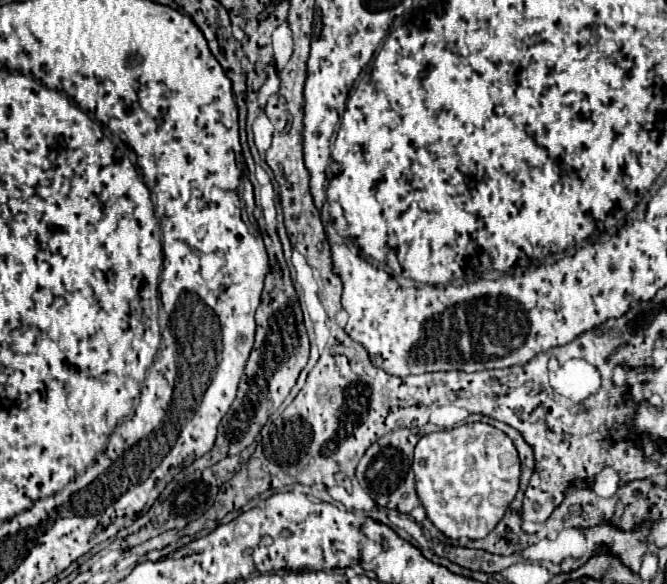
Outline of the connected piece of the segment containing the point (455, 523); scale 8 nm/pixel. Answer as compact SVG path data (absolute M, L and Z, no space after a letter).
M482 422L462 424L452 430L442 430L442 432L432 432L422 436L420 442L416 444L412 470L416 474L418 498L430 522L444 536L452 540L460 540L460 538L478 540L488 536L496 528L496 524L502 520L510 502L514 500L518 492L518 480L520 480L520 460L512 440L498 428Z

